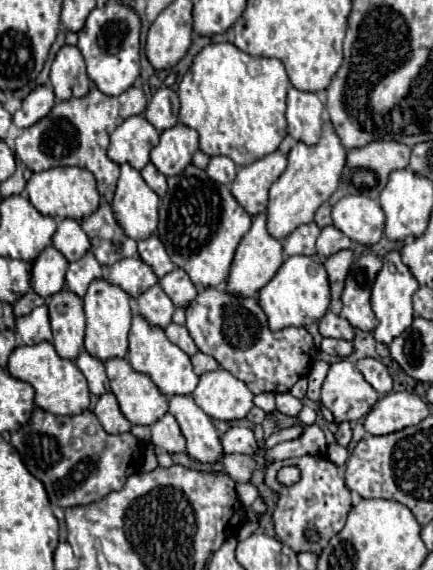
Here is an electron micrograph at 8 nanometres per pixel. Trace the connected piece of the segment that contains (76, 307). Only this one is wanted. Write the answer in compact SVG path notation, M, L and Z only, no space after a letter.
M62 289L60 293L56 293L48 299L48 311L50 311L50 323L52 323L56 353L62 359L70 359L70 361L74 361L80 355L80 351L84 349L84 329L86 329L86 325L84 325L84 307L80 305L80 301L82 299L68 289Z

